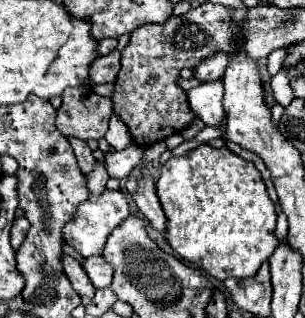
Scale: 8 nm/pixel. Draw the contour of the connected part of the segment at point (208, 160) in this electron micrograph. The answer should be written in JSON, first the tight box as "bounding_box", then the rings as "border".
{"bounding_box":[156,145,278,281],"border":[[[200,145],[200,147],[192,149],[192,151],[188,151],[186,155],[182,155],[182,157],[170,157],[170,159],[162,165],[162,173],[160,173],[160,179],[156,181],[156,189],[158,189],[158,199],[160,199],[160,203],[162,203],[162,209],[164,209],[164,215],[166,215],[166,221],[168,221],[168,223],[166,223],[166,241],[168,241],[168,245],[170,245],[182,259],[186,259],[186,261],[194,263],[196,267],[204,269],[208,275],[212,275],[212,277],[216,277],[216,279],[220,279],[220,281],[224,281],[224,279],[228,279],[228,277],[236,277],[236,279],[252,277],[252,275],[260,269],[260,265],[262,265],[264,261],[268,261],[268,257],[274,253],[274,249],[276,249],[276,245],[278,245],[278,239],[276,239],[276,235],[274,235],[274,229],[276,229],[276,211],[274,211],[274,205],[272,205],[272,201],[270,201],[270,197],[268,197],[268,193],[266,193],[266,185],[264,185],[264,181],[262,181],[262,177],[260,177],[260,173],[258,173],[258,169],[254,167],[254,163],[244,161],[242,157],[238,157],[238,155],[234,155],[232,151],[228,151],[226,147],[214,149],[214,147],[210,147],[210,145]]]}

